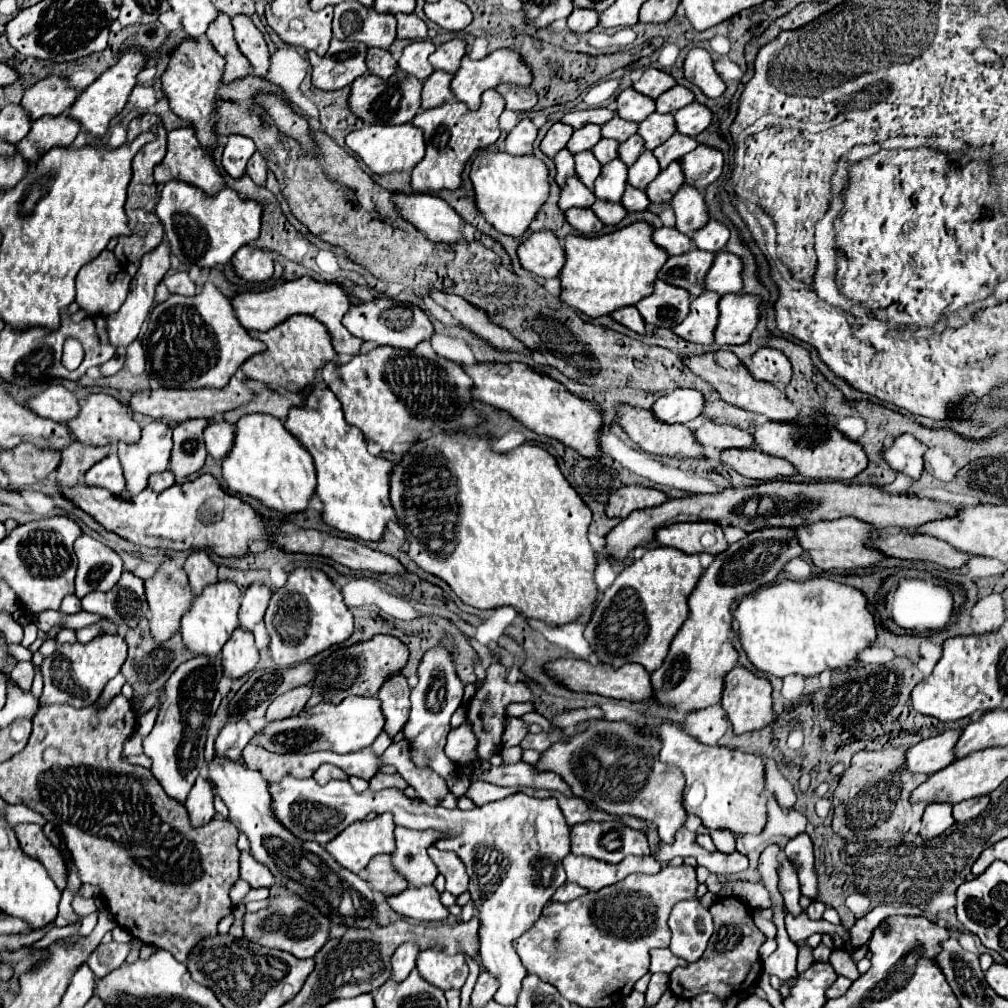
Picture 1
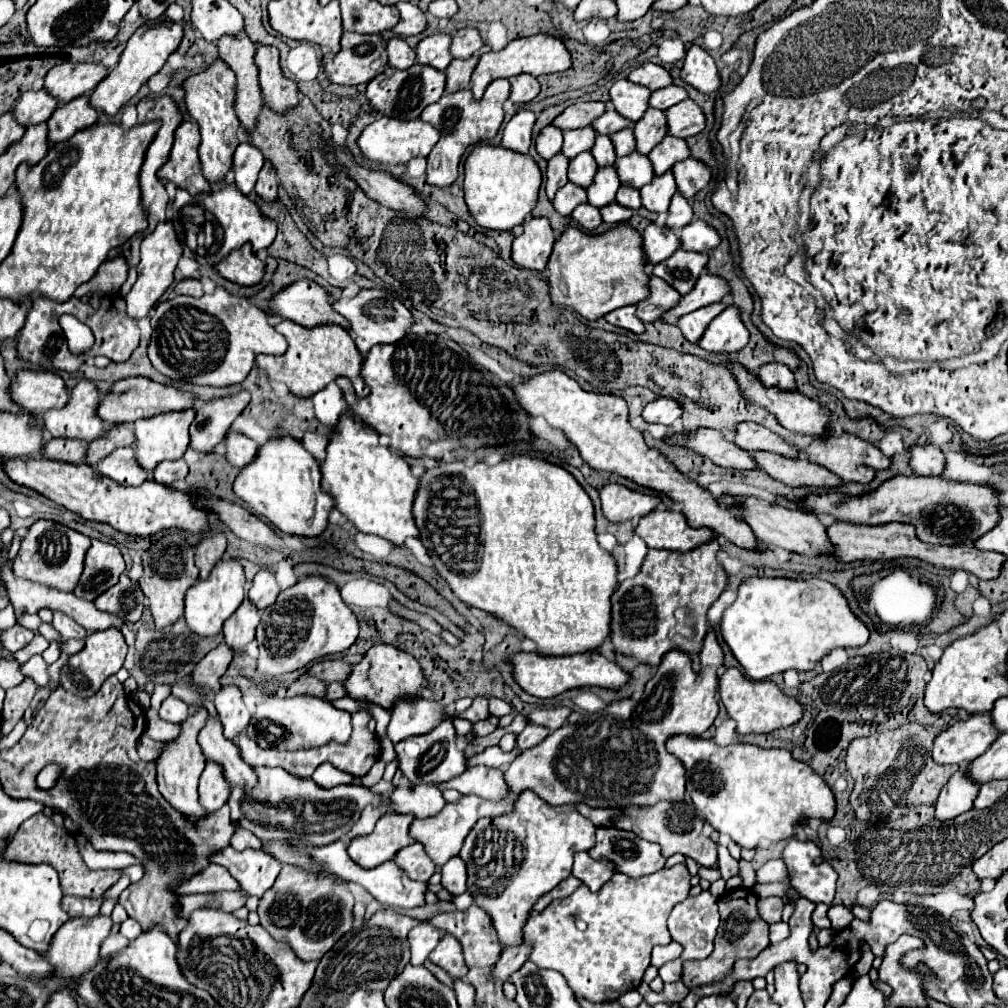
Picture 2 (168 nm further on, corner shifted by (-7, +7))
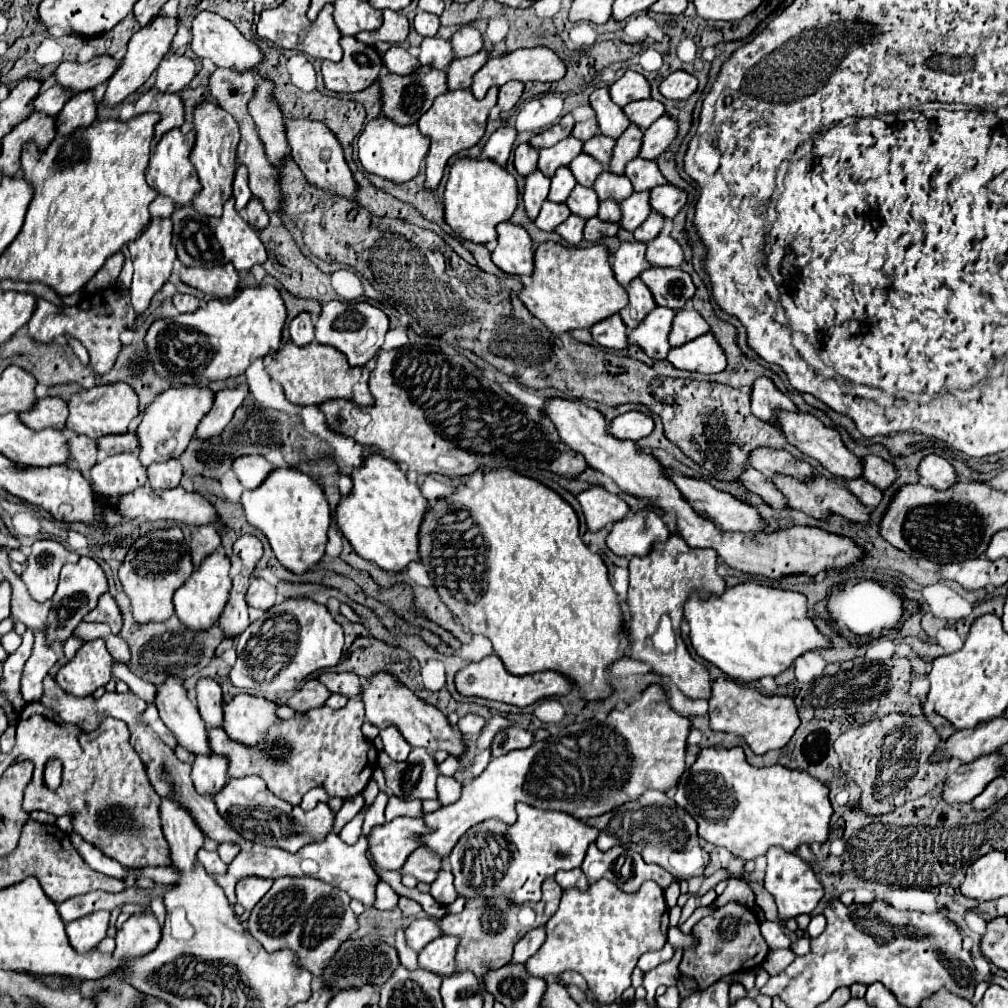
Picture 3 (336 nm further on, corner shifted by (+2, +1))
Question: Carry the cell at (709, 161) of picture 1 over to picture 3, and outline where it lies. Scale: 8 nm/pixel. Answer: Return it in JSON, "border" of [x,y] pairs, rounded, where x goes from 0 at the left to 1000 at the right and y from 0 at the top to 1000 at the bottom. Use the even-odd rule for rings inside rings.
{"border":[[[663,181],[645,188],[647,206],[651,210],[655,210],[657,214],[661,214],[663,218],[667,218],[675,210],[675,206],[681,202],[681,198],[683,198],[683,190],[669,183],[663,183]]]}

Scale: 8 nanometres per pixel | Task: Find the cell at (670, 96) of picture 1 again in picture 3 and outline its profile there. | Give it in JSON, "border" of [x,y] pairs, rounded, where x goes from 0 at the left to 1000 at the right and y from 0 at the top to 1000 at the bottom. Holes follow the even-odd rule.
{"border":[[[643,97],[643,99],[631,99],[619,105],[619,113],[625,117],[627,123],[641,129],[649,119],[653,119],[659,113],[659,103]]]}

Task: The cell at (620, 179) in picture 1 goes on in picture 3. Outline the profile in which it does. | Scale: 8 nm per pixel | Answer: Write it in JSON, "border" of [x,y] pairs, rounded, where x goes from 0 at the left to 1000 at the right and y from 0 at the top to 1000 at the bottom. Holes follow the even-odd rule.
{"border":[[[571,185],[565,192],[565,196],[562,198],[563,206],[567,212],[573,212],[575,216],[583,218],[585,214],[591,214],[593,212],[593,204],[595,204],[595,198],[593,198],[593,192],[589,190],[589,187],[583,187],[583,185]]]}

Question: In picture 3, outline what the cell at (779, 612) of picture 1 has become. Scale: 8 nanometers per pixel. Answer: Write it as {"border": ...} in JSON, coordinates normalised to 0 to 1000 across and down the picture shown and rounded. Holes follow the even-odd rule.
{"border":[[[738,577],[702,595],[687,589],[681,597],[679,611],[685,619],[685,635],[690,647],[724,673],[736,677],[772,671],[782,665],[792,651],[804,645],[825,643],[825,635],[810,623],[802,609],[802,593],[786,585]]]}

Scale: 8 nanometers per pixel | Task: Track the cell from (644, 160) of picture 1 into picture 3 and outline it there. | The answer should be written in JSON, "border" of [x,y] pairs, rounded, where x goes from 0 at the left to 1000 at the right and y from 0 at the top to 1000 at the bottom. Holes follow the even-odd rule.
{"border":[[[599,169],[589,181],[589,188],[595,198],[609,196],[611,200],[617,200],[629,190],[629,185],[619,173],[609,173],[605,169]]]}

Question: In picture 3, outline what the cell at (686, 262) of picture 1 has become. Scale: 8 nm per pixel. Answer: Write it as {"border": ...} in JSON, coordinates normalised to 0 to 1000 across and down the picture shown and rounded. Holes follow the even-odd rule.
{"border":[[[643,266],[635,278],[645,286],[653,304],[679,306],[681,298],[688,294],[688,280],[683,270],[675,266]]]}

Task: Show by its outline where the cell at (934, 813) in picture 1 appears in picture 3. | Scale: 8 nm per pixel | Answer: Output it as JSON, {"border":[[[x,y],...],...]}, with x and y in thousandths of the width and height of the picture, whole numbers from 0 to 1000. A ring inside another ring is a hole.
{"border":[[[988,746],[968,752],[962,758],[950,760],[937,776],[935,794],[940,798],[964,796],[978,782],[978,778],[988,772],[992,760],[994,760],[994,752]]]}

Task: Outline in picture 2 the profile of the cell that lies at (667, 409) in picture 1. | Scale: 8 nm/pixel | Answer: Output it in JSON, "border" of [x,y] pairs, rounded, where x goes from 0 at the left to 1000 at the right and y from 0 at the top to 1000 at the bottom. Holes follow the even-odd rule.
{"border":[[[652,395],[648,399],[644,399],[638,409],[636,409],[636,415],[644,421],[658,421],[658,423],[666,423],[674,413],[676,413],[678,405],[666,397],[666,395]]]}

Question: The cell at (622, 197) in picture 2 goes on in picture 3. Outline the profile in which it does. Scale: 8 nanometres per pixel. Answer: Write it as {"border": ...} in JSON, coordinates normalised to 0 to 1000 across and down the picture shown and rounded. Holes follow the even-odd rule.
{"border":[[[597,198],[595,208],[593,208],[593,216],[601,218],[601,220],[615,220],[615,216],[617,216],[615,202],[611,198]]]}

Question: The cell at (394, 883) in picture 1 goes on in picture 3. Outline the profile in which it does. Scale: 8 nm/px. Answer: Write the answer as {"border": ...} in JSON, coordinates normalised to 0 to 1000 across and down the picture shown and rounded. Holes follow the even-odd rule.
{"border":[[[419,839],[413,841],[397,861],[399,867],[407,867],[415,875],[425,875],[425,877],[431,875],[431,869],[435,867],[435,863],[437,863],[437,851]]]}

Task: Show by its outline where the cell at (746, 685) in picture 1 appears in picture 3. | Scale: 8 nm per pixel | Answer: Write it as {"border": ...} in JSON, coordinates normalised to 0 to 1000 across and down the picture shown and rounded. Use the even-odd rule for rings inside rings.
{"border":[[[712,673],[706,679],[704,692],[704,722],[714,726],[728,726],[740,734],[748,748],[758,748],[762,744],[770,744],[782,738],[786,728],[794,718],[790,700],[786,692],[780,690],[758,690],[748,683],[736,681],[724,673]],[[722,694],[730,694],[728,702],[722,702]]]}

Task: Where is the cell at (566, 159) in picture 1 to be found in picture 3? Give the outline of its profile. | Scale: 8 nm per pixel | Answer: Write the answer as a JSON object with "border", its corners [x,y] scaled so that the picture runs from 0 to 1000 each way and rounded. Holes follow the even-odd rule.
{"border":[[[530,169],[526,175],[522,175],[522,185],[520,185],[520,202],[522,202],[522,210],[526,214],[526,218],[532,218],[538,200],[544,196],[544,188],[546,188],[546,177],[542,173],[538,173],[536,169]]]}

